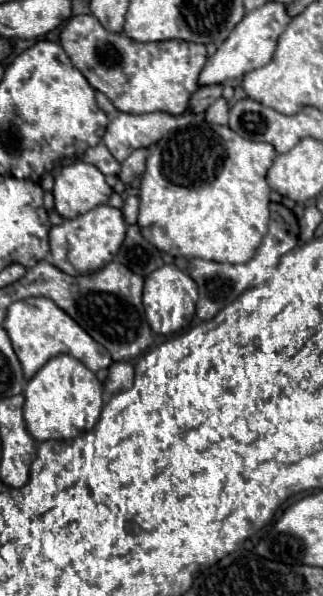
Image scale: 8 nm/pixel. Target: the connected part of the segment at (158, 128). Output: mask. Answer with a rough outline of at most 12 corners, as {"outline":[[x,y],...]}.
{"outline":[[117,114],[103,136],[123,162],[169,132],[193,114]]}

